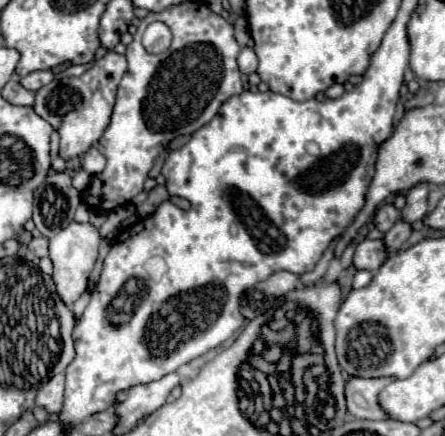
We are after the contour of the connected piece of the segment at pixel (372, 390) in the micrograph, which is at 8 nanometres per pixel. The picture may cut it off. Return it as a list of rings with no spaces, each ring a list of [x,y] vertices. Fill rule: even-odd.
[[[351,376],[345,386],[347,410],[353,418],[367,418],[367,420],[387,420],[389,416],[379,408],[377,394],[391,382],[393,378],[375,378],[363,380]]]

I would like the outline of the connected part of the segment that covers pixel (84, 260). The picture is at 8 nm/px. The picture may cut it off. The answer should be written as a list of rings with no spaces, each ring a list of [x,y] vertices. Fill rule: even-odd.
[[[71,222],[67,228],[63,228],[57,236],[53,236],[49,240],[49,258],[53,262],[53,280],[55,280],[57,292],[65,304],[73,304],[87,290],[87,278],[97,260],[99,244],[101,244],[101,234],[89,222]]]

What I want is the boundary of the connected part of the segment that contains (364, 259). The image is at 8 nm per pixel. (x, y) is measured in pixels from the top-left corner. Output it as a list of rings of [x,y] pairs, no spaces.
[[[365,238],[365,240],[355,248],[353,264],[355,264],[357,270],[377,272],[387,258],[389,258],[389,252],[387,252],[387,248],[385,248],[383,238],[381,238],[381,240],[369,240],[369,238]]]

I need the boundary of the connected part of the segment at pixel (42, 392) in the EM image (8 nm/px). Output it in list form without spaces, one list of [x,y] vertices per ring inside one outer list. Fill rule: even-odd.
[[[53,376],[47,384],[43,384],[37,390],[37,398],[35,404],[45,408],[47,412],[59,412],[59,408],[63,406],[63,386],[65,386],[65,376]]]

